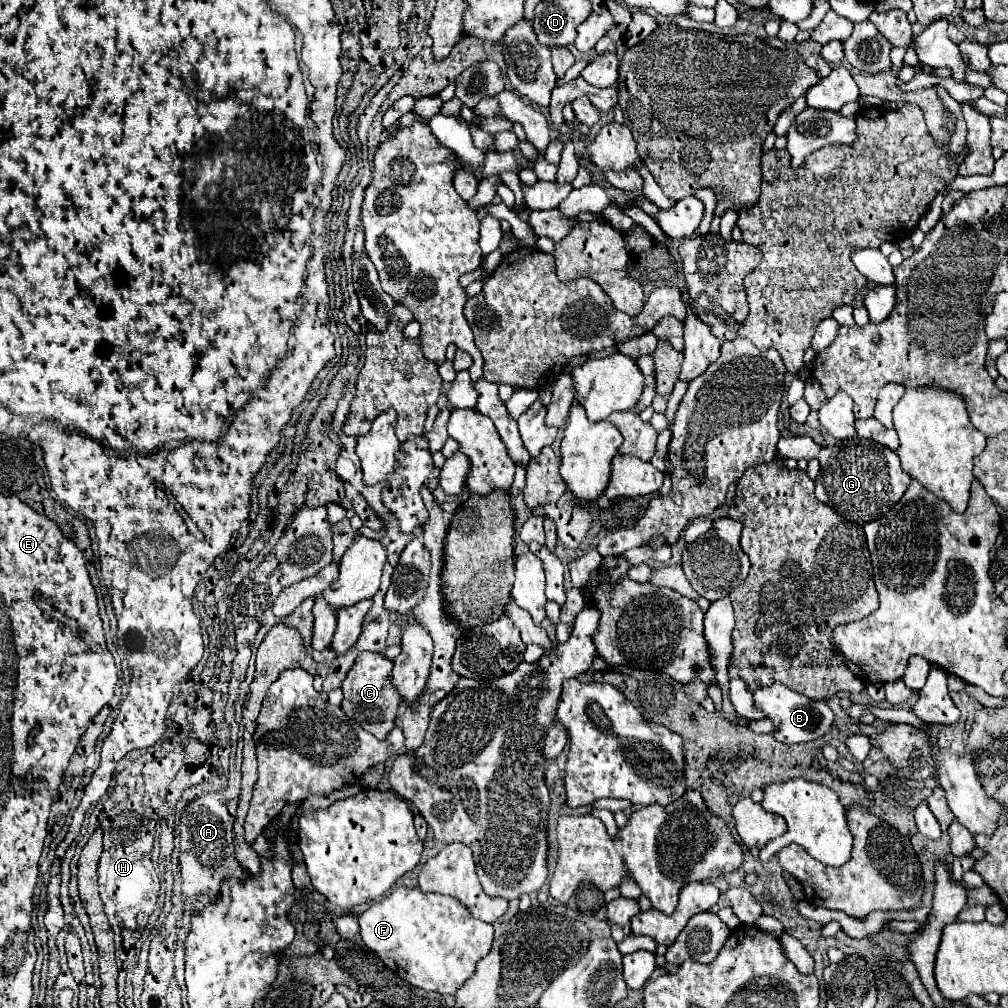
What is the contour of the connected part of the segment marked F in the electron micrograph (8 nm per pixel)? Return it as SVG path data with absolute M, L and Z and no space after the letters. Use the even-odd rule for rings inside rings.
M397 886L359 916L359 934L383 964L403 980L451 996L473 976L477 960L493 944L493 926L473 918L453 896L425 894L405 886Z

